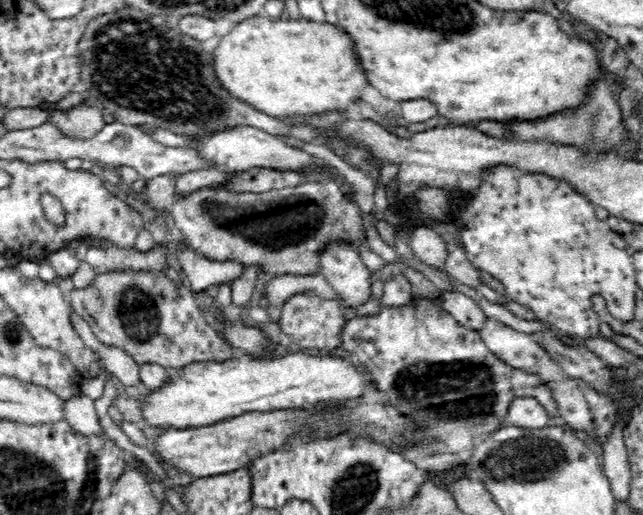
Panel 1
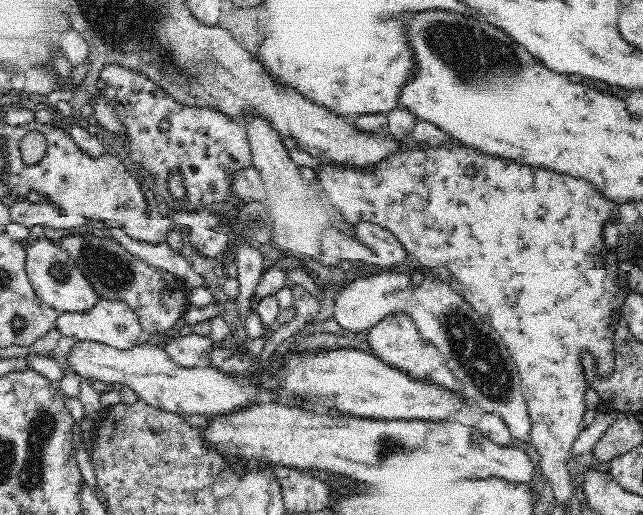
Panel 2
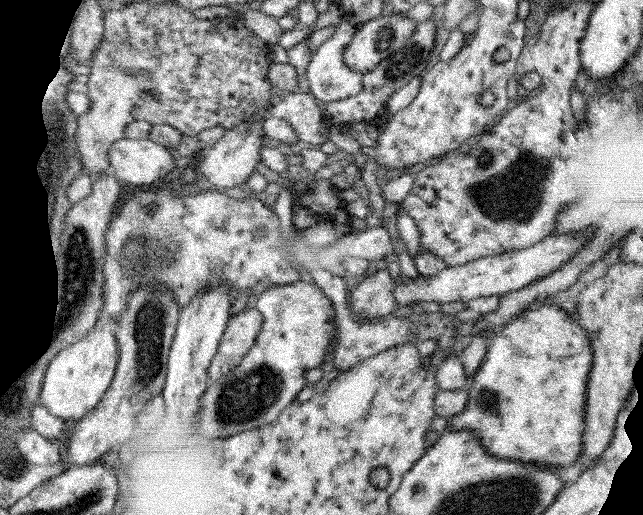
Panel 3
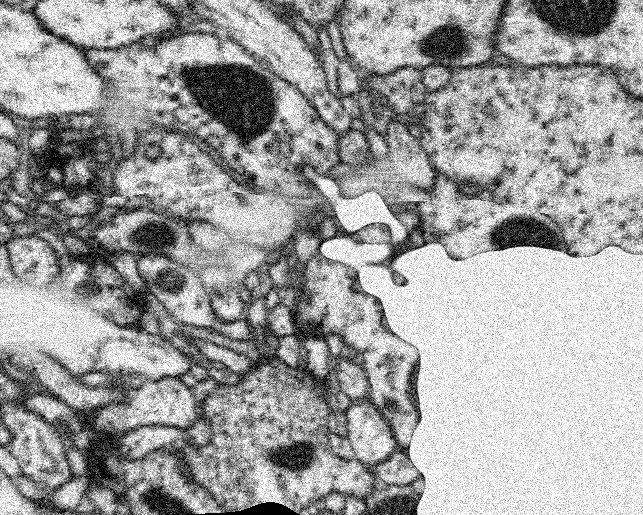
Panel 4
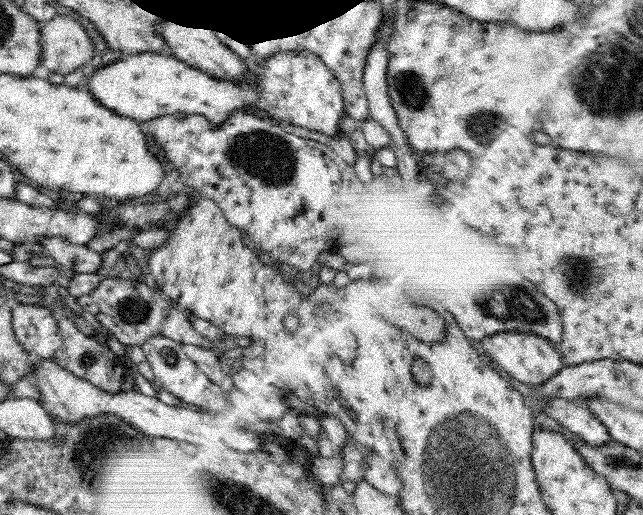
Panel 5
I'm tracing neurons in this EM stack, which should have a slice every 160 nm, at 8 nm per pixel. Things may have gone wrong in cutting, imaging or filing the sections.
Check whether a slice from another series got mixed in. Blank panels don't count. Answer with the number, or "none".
none

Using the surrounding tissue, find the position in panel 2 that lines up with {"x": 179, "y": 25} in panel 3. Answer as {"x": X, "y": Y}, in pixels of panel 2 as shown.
{"x": 108, "y": 488}

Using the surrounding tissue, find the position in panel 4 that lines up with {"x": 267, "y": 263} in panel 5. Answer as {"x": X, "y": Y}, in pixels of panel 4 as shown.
{"x": 258, "y": 186}

